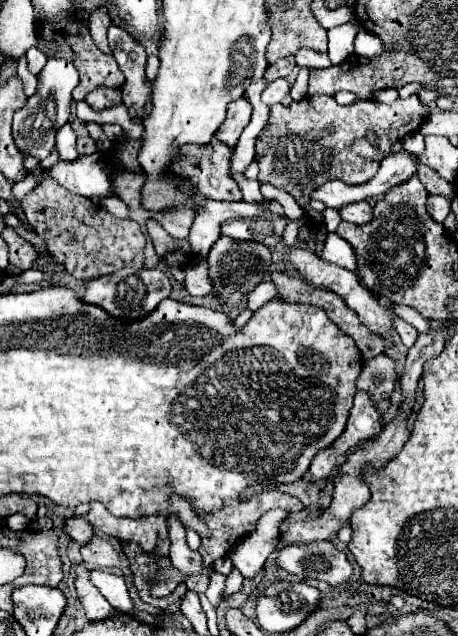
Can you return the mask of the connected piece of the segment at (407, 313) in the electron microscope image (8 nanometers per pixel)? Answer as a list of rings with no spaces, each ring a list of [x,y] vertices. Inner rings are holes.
[[[393,306],[393,308],[397,308],[397,312],[401,312],[401,318],[405,322],[409,322],[413,328],[417,328],[419,334],[431,332],[431,320],[425,318],[425,316],[421,316],[417,310],[413,310],[409,306]]]

